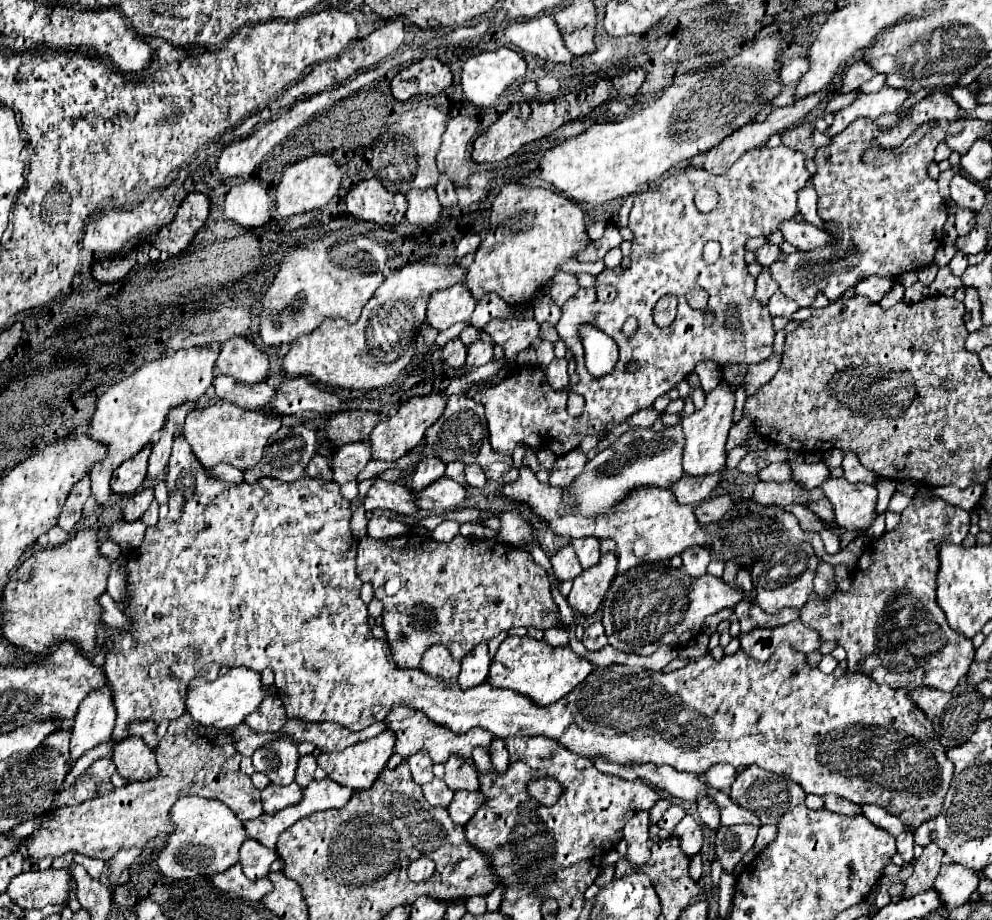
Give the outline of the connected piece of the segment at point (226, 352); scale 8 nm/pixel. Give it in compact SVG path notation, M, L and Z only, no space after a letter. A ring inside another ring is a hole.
M235 336L221 344L215 372L233 376L241 384L261 384L269 376L269 360L245 336Z

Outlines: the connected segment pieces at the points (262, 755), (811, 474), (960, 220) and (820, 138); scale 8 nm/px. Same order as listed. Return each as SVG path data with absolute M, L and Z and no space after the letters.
M277 738L257 748L251 760L253 760L255 770L263 772L271 780L271 784L287 786L295 780L299 752L293 740Z
M789 452L787 462L789 462L789 466L793 468L793 478L795 478L799 484L805 484L805 488L815 488L815 486L823 484L823 482L831 476L829 468L827 468L823 462L807 464L807 462L801 458L801 454L797 454L797 452Z
M959 208L959 210L957 210L957 216L955 216L957 234L959 234L959 236L965 236L973 226L975 226L975 214L969 212L969 210Z
M807 122L795 126L795 128L789 128L787 132L781 134L783 138L783 144L793 148L793 150L803 150L807 154L807 158L813 158L813 154L827 146L829 144L829 136L817 132L815 128L811 128Z

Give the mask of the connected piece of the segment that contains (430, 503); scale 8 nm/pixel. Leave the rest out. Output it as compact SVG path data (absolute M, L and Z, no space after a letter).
M447 476L437 480L437 484L431 484L429 488L425 488L425 492L415 494L417 506L433 514L455 510L465 502L465 498L467 498L467 488Z

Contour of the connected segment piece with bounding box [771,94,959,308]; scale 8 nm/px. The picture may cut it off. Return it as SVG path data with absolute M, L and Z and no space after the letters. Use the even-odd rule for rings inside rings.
M933 94L917 102L897 126L883 130L875 122L855 120L845 132L833 136L827 148L815 154L817 172L811 182L819 196L817 212L821 220L833 220L837 224L837 230L833 230L837 244L813 252L793 252L771 266L771 276L787 298L793 298L805 308L813 304L817 294L837 300L867 276L877 274L895 280L909 270L921 270L933 264L933 256L943 242L947 212L945 200L941 204L937 182L927 174L927 164L933 160L935 146L943 140L947 124L957 118L957 108L953 98ZM927 120L939 122L933 136L925 136L921 144L915 144L915 148L909 148L903 156L885 156L885 160L877 160L877 164L865 164L861 160L861 152L869 148L873 140L885 144L885 148L897 146L917 124Z

